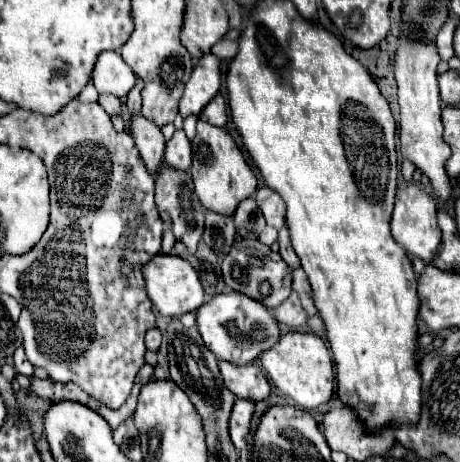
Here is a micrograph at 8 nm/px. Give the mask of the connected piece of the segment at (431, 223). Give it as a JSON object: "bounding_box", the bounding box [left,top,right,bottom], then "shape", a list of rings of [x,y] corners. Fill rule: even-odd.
{"bounding_box":[391,184,441,264],"shape":[[[401,184],[397,190],[397,200],[395,200],[395,210],[393,210],[393,218],[391,218],[391,232],[393,238],[397,240],[397,244],[415,258],[421,258],[425,264],[431,264],[439,242],[441,242],[441,232],[439,226],[435,226],[435,198],[431,194],[427,194],[425,190],[421,190],[415,184]]]}

